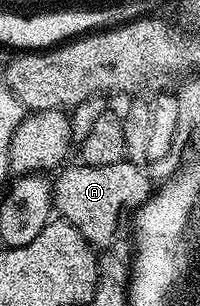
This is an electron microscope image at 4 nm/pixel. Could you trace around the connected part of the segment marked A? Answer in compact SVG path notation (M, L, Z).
M125 161L101 167L65 166L52 183L52 206L55 214L72 223L93 248L105 249L121 242L124 223L131 224L134 216L154 194L154 183L148 180L141 164Z

